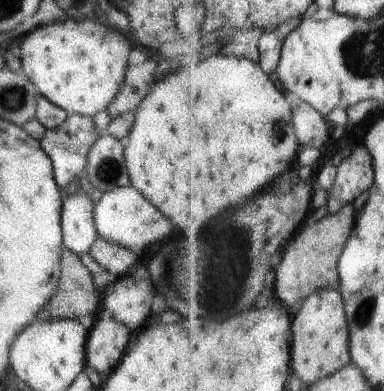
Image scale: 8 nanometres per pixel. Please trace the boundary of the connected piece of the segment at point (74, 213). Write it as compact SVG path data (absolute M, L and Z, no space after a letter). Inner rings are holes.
M81 190L63 201L61 210L63 246L78 256L89 254L92 245L99 238L93 219L93 207L94 203Z

